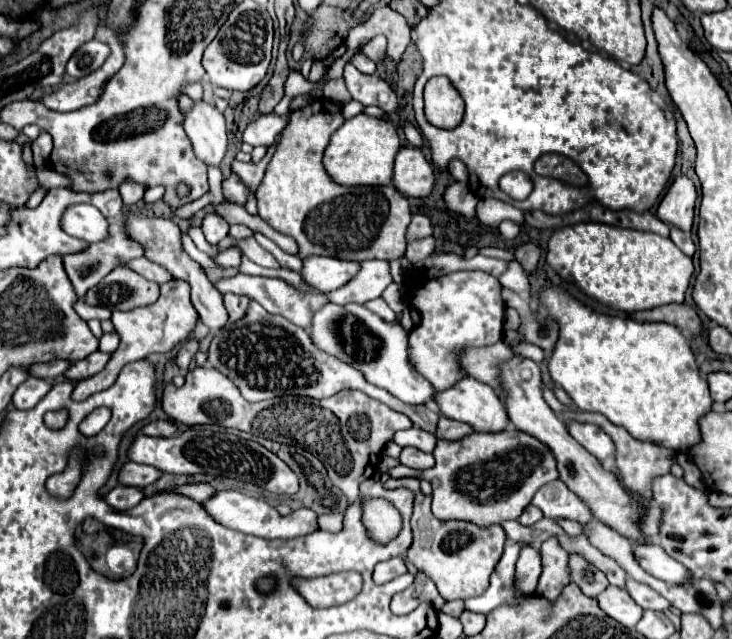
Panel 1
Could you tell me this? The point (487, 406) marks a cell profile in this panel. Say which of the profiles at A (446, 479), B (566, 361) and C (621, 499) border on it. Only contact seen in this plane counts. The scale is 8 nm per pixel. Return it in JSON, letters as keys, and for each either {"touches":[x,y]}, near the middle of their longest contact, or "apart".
{"A":{"touches":[492,432]},"B":"apart","C":{"touches":[507,412]}}

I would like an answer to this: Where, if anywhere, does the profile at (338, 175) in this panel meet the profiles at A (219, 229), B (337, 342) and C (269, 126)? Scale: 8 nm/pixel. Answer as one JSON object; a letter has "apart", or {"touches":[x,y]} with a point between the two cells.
{"A":"apart","B":"apart","C":"apart"}

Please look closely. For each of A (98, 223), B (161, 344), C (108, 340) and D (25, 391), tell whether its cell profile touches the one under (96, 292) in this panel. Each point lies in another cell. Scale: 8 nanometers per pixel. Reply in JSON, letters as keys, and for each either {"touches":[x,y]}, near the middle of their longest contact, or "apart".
{"A":"apart","B":{"touches":[125,309]},"C":"apart","D":"apart"}

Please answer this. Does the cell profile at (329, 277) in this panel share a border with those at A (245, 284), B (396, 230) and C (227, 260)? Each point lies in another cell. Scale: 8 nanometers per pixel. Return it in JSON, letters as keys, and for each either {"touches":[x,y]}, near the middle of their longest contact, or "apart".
{"A":{"touches":[319,291]},"B":{"touches":[331,256]},"C":"apart"}

